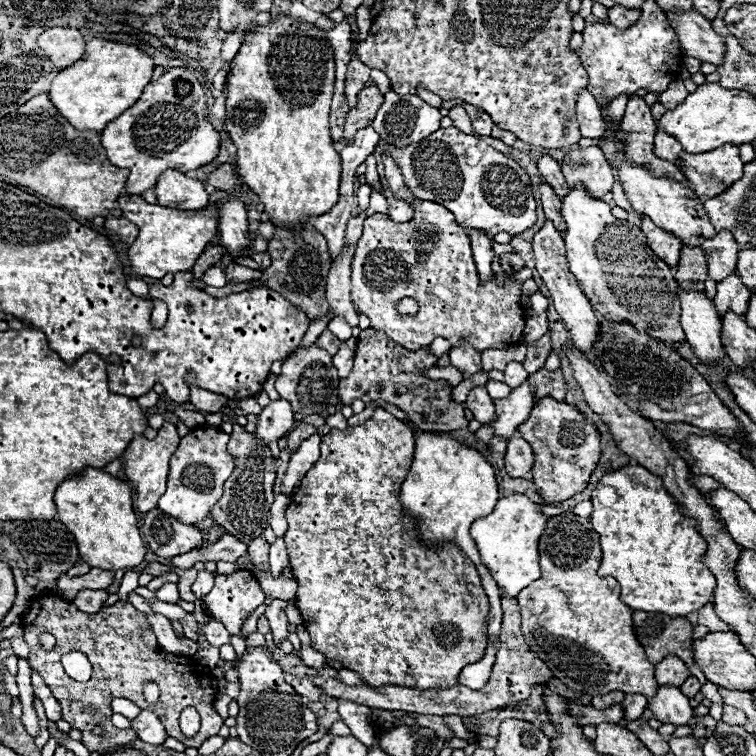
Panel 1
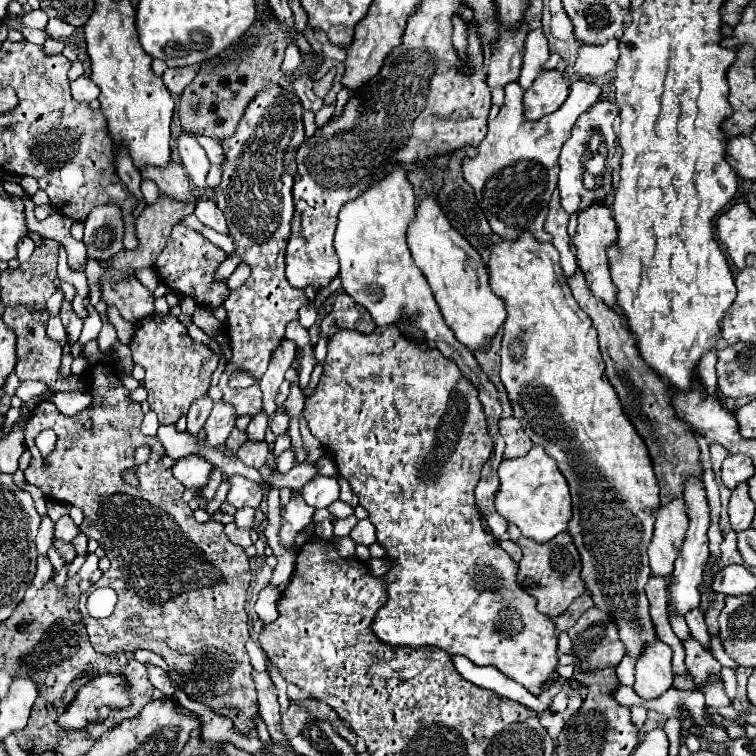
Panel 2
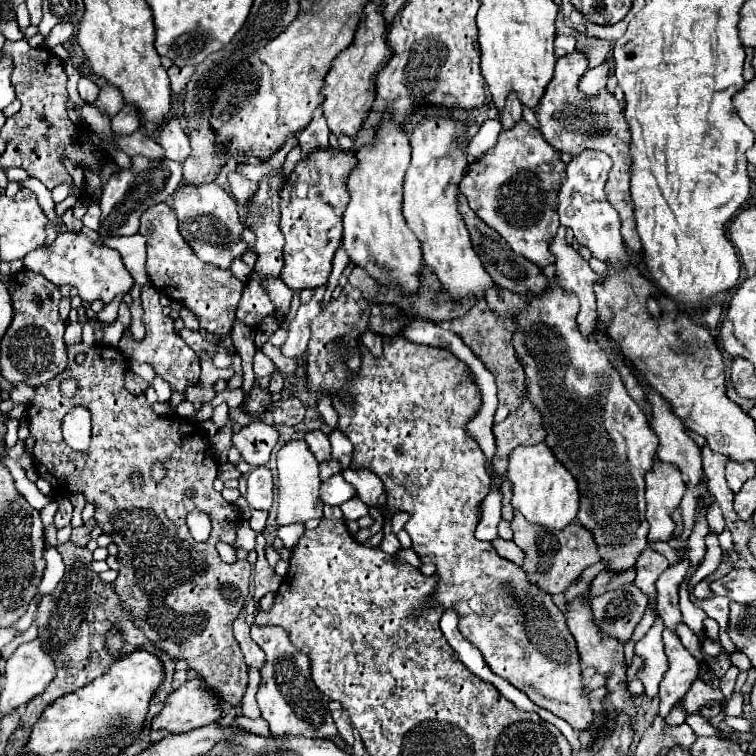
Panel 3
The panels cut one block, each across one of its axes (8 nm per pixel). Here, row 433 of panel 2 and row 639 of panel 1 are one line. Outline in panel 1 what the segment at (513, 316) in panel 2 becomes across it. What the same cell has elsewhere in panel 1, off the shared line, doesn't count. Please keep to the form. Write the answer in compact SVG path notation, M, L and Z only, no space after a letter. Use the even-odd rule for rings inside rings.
M572 512L548 518L546 528L538 542L538 552L542 576L516 596L522 614L522 634L530 650L534 650L540 660L546 660L544 664L552 670L554 678L574 678L560 682L566 684L566 688L576 694L594 696L620 690L626 694L642 694L646 698L652 698L658 692L658 684L654 680L654 664L646 662L642 646L638 646L638 640L634 638L632 608L620 602L620 584L614 578L608 576L600 578L596 574L600 568L602 552L598 544L598 534L594 532L590 520L576 516Z

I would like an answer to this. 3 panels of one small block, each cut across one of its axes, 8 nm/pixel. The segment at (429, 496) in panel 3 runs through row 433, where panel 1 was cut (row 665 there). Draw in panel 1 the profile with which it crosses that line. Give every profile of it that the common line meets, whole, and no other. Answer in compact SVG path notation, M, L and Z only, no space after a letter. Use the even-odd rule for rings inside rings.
M378 408L372 418L362 424L362 426L348 426L346 432L340 430L330 430L326 436L322 436L320 444L320 458L312 464L312 468L306 472L304 480L298 484L298 488L290 496L290 504L286 508L286 520L288 520L288 530L284 534L288 556L290 556L290 566L294 572L294 578L298 582L296 590L296 608L302 614L304 626L312 638L312 648L320 652L328 660L338 660L342 662L344 668L354 670L366 684L372 686L382 686L382 684L396 684L396 686L410 686L418 690L430 690L430 688L452 688L458 686L458 674L464 666L478 662L484 656L488 634L486 634L486 614L488 610L480 604L488 604L488 598L482 594L482 598L472 596L474 582L478 578L474 564L454 546L442 546L438 552L432 552L430 548L422 546L416 540L416 520L410 518L398 500L400 494L400 484L402 478L406 478L412 462L412 452L414 452L414 432L398 418L388 414L386 410Z

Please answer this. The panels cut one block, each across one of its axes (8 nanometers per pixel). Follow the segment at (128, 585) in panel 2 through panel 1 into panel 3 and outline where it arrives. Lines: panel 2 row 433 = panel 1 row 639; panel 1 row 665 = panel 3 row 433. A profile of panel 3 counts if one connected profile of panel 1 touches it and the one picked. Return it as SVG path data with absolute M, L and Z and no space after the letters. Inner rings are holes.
M76 344L68 348L68 368L64 378L50 380L46 386L36 388L36 400L28 406L28 426L30 436L36 440L32 450L32 458L38 470L38 476L50 482L52 490L60 494L84 494L88 502L96 506L94 520L96 526L104 530L118 546L118 578L112 582L114 592L120 602L132 614L134 626L138 626L144 636L162 652L170 654L174 660L186 662L186 666L202 678L204 686L212 690L224 704L238 706L248 686L248 666L242 660L240 646L232 634L232 622L240 616L244 608L244 600L248 596L248 580L250 580L250 562L246 560L246 550L236 548L238 560L234 564L226 564L220 560L216 544L224 542L234 546L236 540L236 524L240 522L238 512L232 504L228 504L220 492L212 488L216 480L216 460L210 452L210 442L202 436L198 424L192 424L186 418L160 418L152 414L150 404L144 394L134 396L124 388L124 372L126 358L118 348L108 348L102 344L84 346ZM76 354L86 354L82 364L76 364ZM74 378L78 382L78 392L72 398L64 398L60 394L60 382ZM74 406L86 406L92 414L92 446L84 452L74 452L60 434L60 422L64 418L64 410L72 410ZM160 460L166 464L168 476L160 482L154 482L150 472L152 464ZM132 470L140 470L144 478L144 488L134 490L128 482ZM192 510L206 512L212 520L212 534L206 542L196 542L186 526L186 514Z

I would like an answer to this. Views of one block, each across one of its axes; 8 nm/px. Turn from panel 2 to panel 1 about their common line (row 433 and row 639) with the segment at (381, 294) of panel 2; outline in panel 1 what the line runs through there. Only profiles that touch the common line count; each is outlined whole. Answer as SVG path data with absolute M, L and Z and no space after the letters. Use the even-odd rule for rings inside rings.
M420 432L416 434L414 462L410 466L406 480L402 482L400 502L404 510L416 520L418 540L424 546L436 550L436 548L442 548L446 542L454 542L474 562L482 578L482 588L490 600L490 612L486 616L488 648L482 660L466 666L458 676L462 686L482 688L490 678L490 670L492 670L492 664L494 664L494 658L500 646L502 608L500 608L500 590L496 582L490 578L490 572L486 570L486 566L482 566L474 540L470 538L470 526L474 520L488 516L494 510L494 504L498 502L498 486L494 478L494 468L484 460L480 452L456 442L454 438L438 436L434 432Z

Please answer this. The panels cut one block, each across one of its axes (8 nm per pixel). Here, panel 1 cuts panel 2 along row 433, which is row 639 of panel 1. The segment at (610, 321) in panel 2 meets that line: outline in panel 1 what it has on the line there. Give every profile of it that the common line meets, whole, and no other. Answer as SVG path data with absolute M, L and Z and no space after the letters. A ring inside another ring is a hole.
M636 610L632 614L632 620L634 620L634 634L638 642L644 646L644 652L652 664L660 662L668 654L676 654L690 666L692 676L696 676L700 684L707 682L698 666L694 666L694 652L692 652L694 626L686 618L670 618L662 612Z

